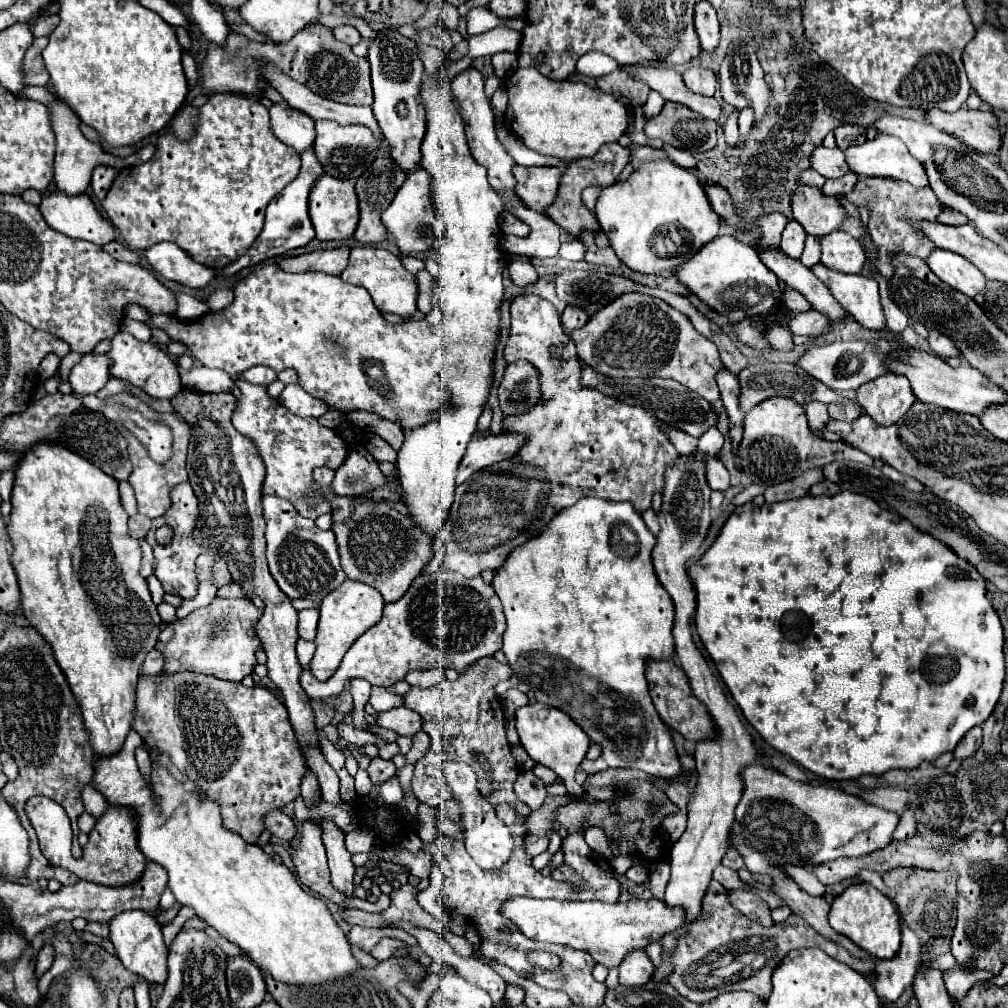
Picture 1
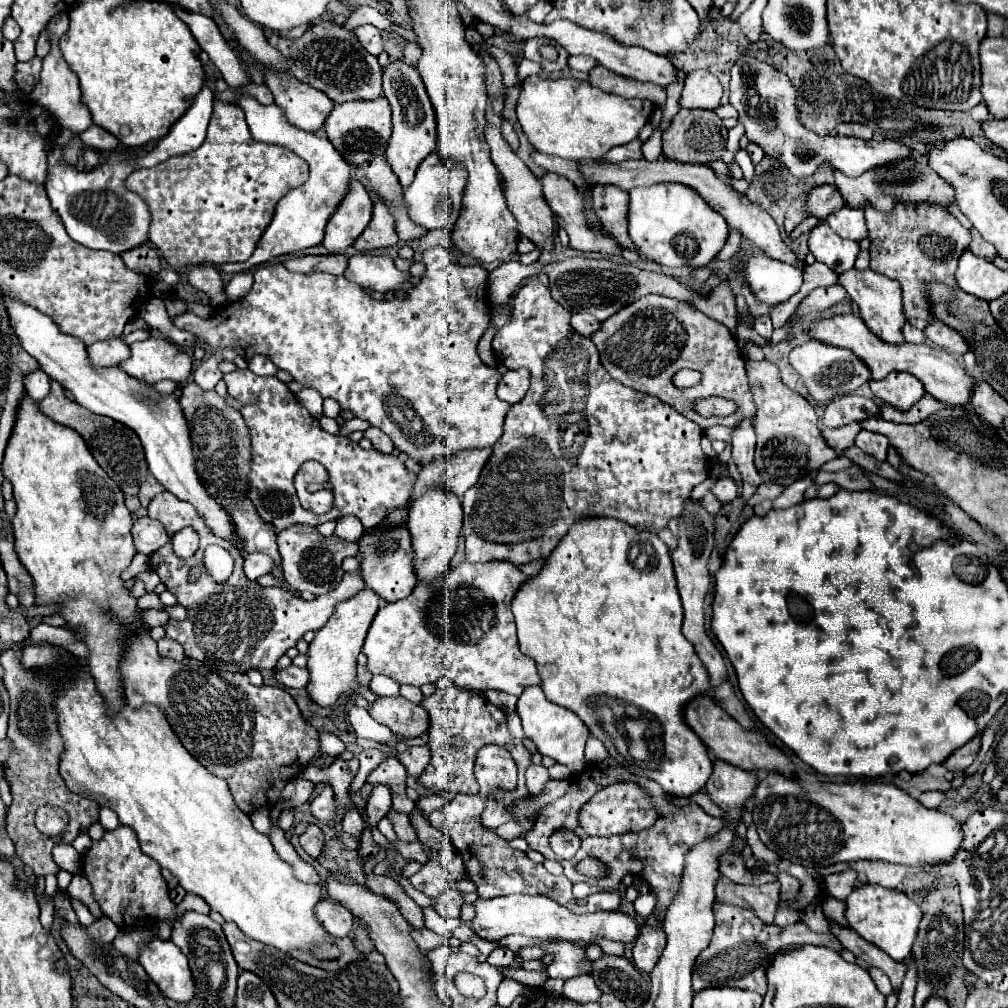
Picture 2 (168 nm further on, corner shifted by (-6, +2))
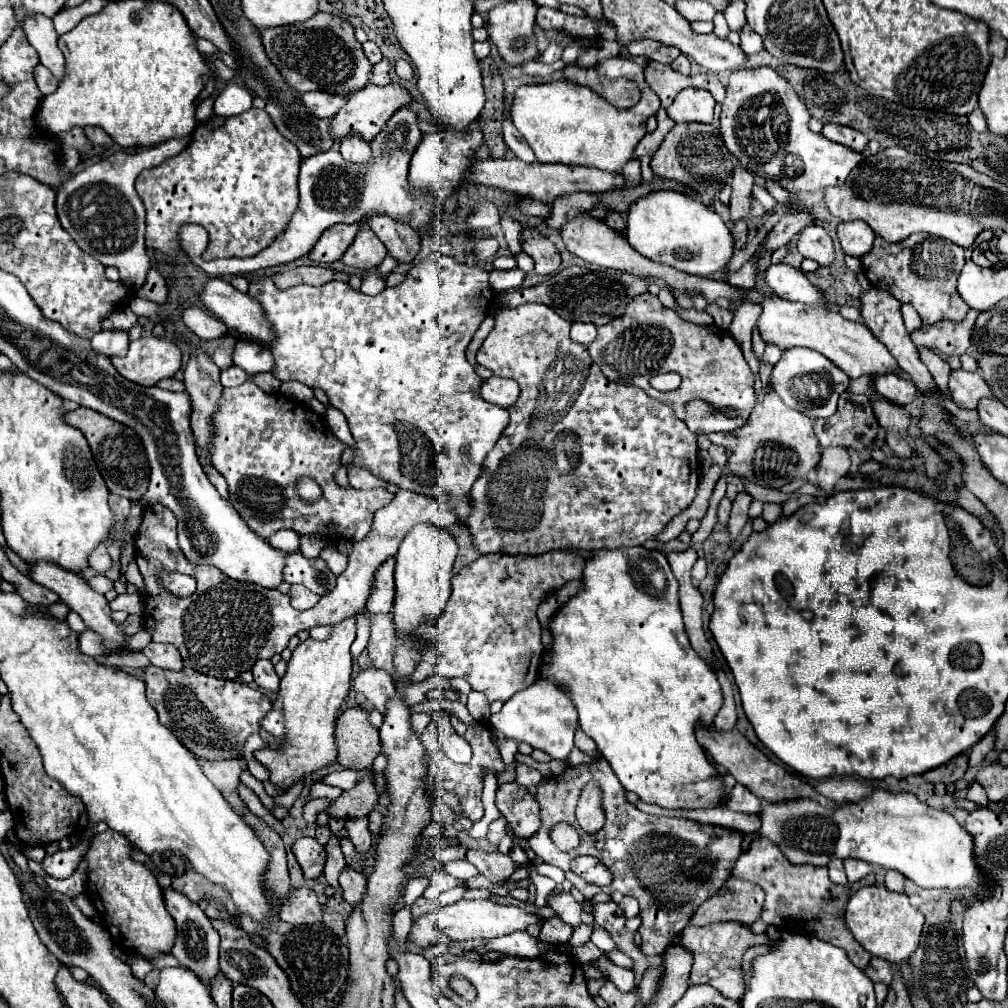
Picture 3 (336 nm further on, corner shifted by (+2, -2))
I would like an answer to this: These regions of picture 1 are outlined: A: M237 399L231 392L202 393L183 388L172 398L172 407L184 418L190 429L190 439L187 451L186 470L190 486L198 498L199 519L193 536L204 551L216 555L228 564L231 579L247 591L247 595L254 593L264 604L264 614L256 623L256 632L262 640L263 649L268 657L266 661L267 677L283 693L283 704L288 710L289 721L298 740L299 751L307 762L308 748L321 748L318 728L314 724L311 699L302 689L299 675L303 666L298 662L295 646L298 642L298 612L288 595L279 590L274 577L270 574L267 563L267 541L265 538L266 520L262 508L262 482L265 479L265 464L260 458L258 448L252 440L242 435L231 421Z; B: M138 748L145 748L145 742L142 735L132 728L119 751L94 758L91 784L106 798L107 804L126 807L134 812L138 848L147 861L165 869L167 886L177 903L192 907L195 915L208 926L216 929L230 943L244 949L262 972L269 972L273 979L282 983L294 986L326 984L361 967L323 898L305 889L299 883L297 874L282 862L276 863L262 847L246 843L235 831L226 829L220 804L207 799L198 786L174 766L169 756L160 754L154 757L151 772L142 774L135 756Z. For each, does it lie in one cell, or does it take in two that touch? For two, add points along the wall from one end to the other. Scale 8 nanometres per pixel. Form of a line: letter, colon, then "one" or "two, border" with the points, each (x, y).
A: one
B: one

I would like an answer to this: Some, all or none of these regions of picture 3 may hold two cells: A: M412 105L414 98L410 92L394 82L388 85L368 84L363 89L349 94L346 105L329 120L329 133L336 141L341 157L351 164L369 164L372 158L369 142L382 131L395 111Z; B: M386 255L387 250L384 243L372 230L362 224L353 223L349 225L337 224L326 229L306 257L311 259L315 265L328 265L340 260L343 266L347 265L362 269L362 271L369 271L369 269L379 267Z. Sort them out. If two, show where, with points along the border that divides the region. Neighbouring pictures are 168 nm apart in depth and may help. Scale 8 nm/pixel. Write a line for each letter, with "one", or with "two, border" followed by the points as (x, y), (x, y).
A: two, border (336, 141), (345, 135), (358, 134), (368, 142)
B: two, border (362, 225), (352, 242), (340, 259)

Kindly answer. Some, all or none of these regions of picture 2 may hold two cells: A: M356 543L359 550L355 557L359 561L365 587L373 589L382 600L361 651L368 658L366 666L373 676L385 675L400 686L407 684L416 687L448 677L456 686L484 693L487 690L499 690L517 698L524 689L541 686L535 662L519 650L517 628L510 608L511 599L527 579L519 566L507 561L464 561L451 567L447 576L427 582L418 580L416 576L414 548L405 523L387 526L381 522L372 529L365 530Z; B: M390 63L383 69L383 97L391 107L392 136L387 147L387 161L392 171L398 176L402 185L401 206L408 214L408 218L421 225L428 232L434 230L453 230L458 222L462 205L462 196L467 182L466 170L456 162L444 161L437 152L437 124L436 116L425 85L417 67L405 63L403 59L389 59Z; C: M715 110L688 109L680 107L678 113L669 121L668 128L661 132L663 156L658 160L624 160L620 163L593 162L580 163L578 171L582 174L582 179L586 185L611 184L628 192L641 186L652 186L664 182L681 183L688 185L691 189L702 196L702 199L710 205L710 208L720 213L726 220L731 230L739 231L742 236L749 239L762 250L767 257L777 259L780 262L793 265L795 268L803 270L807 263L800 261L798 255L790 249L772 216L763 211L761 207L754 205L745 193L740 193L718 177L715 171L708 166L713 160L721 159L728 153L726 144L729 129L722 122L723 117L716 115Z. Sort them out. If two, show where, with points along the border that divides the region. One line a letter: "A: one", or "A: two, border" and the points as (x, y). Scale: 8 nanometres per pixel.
A: two, border (418, 580), (407, 596), (393, 602), (385, 601), (382, 603)
B: two, border (436, 150), (434, 149), (417, 166), (413, 178), (403, 187)
C: two, border (663, 156), (678, 162), (707, 164)

